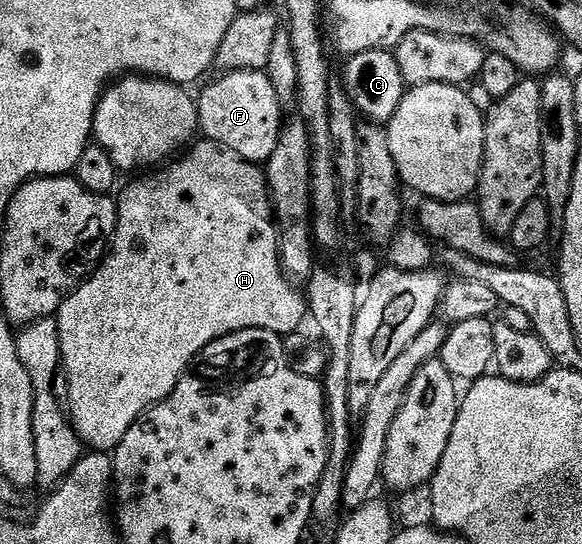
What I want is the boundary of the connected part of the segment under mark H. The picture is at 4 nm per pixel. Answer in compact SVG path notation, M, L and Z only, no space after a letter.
M199 139L196 140L194 144L186 150L186 152L182 155L176 156L170 163L164 164L162 167L156 168L154 171L148 172L146 175L140 177L143 177L140 181L133 182L123 194L121 194L122 192L118 194L117 204L119 206L119 214L117 215L117 223L115 224L115 236L111 239L109 252L104 256L99 268L96 269L95 272L79 286L79 288L74 289L74 291L69 294L57 314L57 320L59 322L59 360L61 362L61 377L62 380L63 377L67 380L67 397L65 393L65 408L67 416L72 427L75 429L75 434L79 436L79 440L83 442L84 446L86 446L88 450L106 454L110 454L119 446L121 439L125 439L125 431L129 431L129 427L133 427L133 423L140 417L140 415L142 415L142 413L152 409L158 401L163 401L170 395L170 393L172 393L173 390L175 390L177 383L181 379L181 375L185 370L187 370L191 360L205 347L209 347L211 343L230 335L230 333L241 332L246 329L268 329L269 331L280 335L287 335L287 333L293 332L294 329L302 323L303 317L305 321L305 318L308 316L307 302L304 294L300 292L300 290L298 293L298 291L294 289L296 286L293 284L292 278L288 277L287 274L283 272L283 264L279 262L279 230L275 223L271 195L267 192L267 178L264 170L260 168L256 162L241 159L235 153L230 153L228 149L223 148L222 145L215 144L213 141Z

